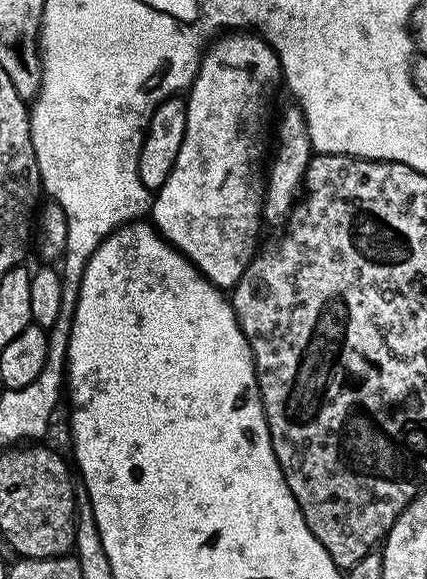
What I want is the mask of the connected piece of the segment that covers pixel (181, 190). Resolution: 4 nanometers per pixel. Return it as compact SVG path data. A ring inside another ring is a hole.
M255 31L228 32L204 52L199 73L185 97L187 126L181 151L177 151L173 171L169 171L165 183L154 194L149 210L150 224L159 230L159 236L184 253L207 280L224 291L235 288L257 252L265 177L255 160L259 157L259 136L263 133L262 113L271 101L271 84L280 77L275 49Z

